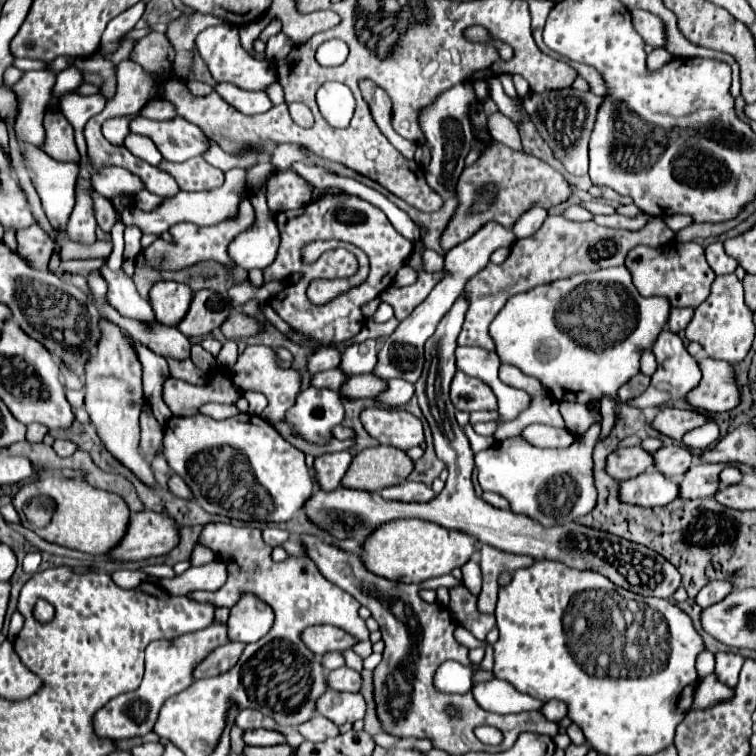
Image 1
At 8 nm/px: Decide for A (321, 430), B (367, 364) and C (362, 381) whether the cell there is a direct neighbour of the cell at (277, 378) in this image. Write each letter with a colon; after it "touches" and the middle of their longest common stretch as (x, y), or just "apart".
A: touches (291, 406)
B: apart
C: apart

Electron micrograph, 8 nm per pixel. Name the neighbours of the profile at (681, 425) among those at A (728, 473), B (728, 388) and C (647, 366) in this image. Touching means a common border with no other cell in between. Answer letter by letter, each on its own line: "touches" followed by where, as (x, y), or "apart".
A: apart
B: touches (701, 410)
C: apart

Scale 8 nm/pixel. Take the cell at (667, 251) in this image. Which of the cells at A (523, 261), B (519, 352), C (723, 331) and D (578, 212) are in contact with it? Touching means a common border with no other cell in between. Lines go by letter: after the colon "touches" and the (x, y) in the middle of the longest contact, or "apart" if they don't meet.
A: touches (648, 246)
B: touches (640, 293)
C: touches (708, 295)
D: apart

